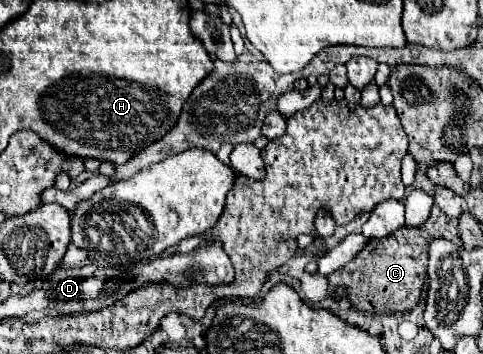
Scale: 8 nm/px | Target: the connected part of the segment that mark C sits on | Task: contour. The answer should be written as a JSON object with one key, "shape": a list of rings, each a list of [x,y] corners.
{"shape":[[[436,204],[432,206],[432,214],[428,216],[428,220],[422,226],[402,226],[398,228],[392,236],[388,238],[372,238],[368,240],[368,244],[364,246],[364,250],[358,252],[358,256],[354,260],[350,260],[344,268],[332,272],[328,276],[328,296],[334,298],[338,288],[346,288],[348,294],[348,302],[352,306],[356,306],[358,310],[362,310],[362,304],[378,304],[376,308],[392,308],[398,312],[406,312],[406,300],[408,296],[418,296],[422,292],[424,286],[424,276],[426,276],[426,262],[428,262],[428,242],[432,242],[434,238],[446,238],[450,242],[454,242],[456,246],[460,246],[460,238],[458,238],[458,230],[456,230],[458,220],[456,218],[448,218]]]}

